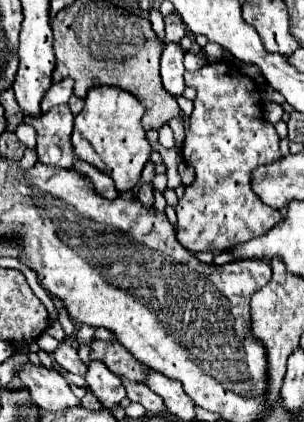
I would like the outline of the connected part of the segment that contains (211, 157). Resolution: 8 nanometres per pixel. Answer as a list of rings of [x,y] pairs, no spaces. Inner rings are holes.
[[[224,62],[206,64],[196,72],[184,74],[186,86],[192,86],[198,94],[194,100],[194,112],[190,116],[190,128],[186,130],[184,140],[184,162],[196,170],[196,180],[192,186],[184,190],[184,196],[178,200],[178,242],[190,252],[214,252],[214,250],[230,250],[238,244],[244,244],[256,236],[266,234],[280,222],[280,212],[270,210],[270,206],[258,202],[258,196],[250,190],[250,170],[254,166],[270,164],[280,158],[278,150],[278,134],[270,122],[262,116],[262,100],[254,90],[254,82],[242,72],[224,72]],[[248,88],[254,92],[248,94]]]

